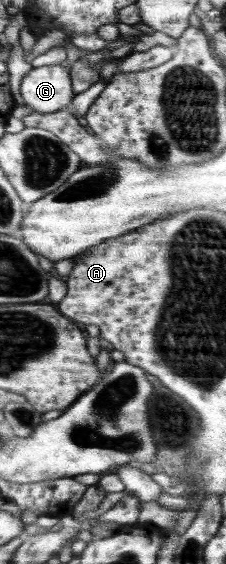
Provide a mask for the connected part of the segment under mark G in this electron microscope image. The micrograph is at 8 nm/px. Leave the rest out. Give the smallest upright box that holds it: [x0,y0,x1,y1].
[20,65,72,113]

